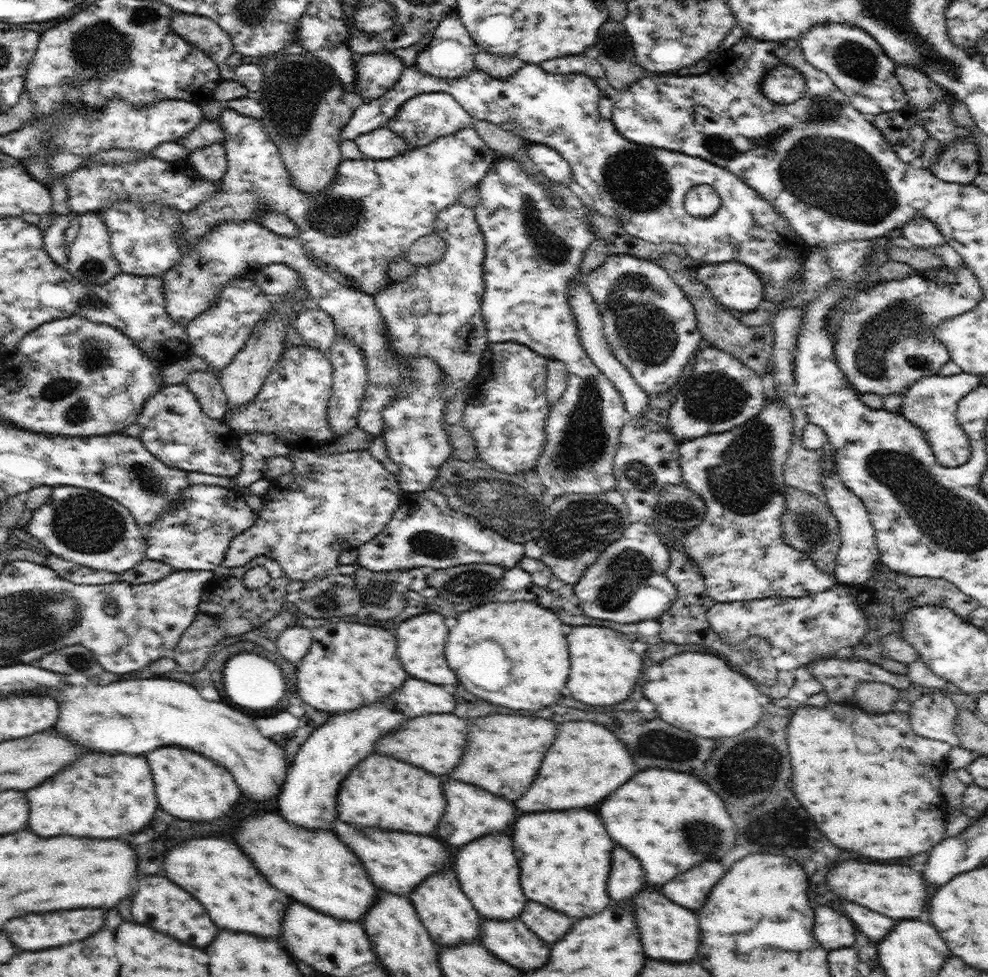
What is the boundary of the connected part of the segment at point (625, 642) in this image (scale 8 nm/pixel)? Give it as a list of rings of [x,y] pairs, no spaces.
[[[576,626],[568,634],[568,644],[570,644],[570,678],[566,688],[576,700],[590,706],[610,706],[624,702],[628,698],[640,676],[642,658],[626,656],[636,652],[632,652],[632,642],[624,634],[600,626]]]

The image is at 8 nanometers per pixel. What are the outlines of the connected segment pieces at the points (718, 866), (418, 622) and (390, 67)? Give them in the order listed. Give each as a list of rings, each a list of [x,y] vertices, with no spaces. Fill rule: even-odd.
[[[706,862],[684,874],[678,874],[668,884],[664,883],[662,885],[664,896],[684,908],[700,910],[710,890],[724,876],[724,872],[726,872],[724,862]]]
[[[426,612],[426,614],[418,614],[412,616],[410,620],[402,622],[396,630],[396,638],[398,638],[398,656],[406,668],[408,674],[432,682],[432,684],[458,684],[456,674],[448,668],[446,658],[444,658],[444,644],[446,644],[446,636],[448,636],[448,628],[444,624],[442,614],[438,612]]]
[[[381,50],[374,54],[360,55],[360,59],[355,62],[355,90],[357,90],[357,94],[364,102],[380,98],[398,82],[403,68],[404,63],[394,55],[394,50]]]

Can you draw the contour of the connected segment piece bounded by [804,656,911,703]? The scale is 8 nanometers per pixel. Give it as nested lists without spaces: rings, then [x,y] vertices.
[[[832,656],[821,658],[804,666],[804,670],[823,686],[830,701],[844,703],[852,701],[852,694],[861,682],[876,681],[888,683],[899,689],[910,686],[909,676],[896,674],[884,668],[880,663],[854,662],[853,659],[839,659]]]

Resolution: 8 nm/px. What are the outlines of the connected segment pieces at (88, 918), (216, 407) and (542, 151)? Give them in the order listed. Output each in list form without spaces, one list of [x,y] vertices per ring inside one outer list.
[[[56,910],[56,912],[46,912],[46,914],[26,914],[22,918],[12,918],[6,922],[4,930],[10,936],[10,940],[20,946],[22,950],[42,950],[42,948],[52,948],[52,946],[62,946],[70,944],[72,940],[84,940],[92,936],[94,932],[100,930],[100,922],[104,926],[104,910]]]
[[[192,371],[185,378],[185,383],[196,395],[206,416],[224,418],[227,413],[227,398],[218,375],[210,371]]]
[[[527,143],[526,149],[530,160],[547,180],[569,186],[568,182],[573,179],[572,169],[568,161],[557,150],[540,143]]]

